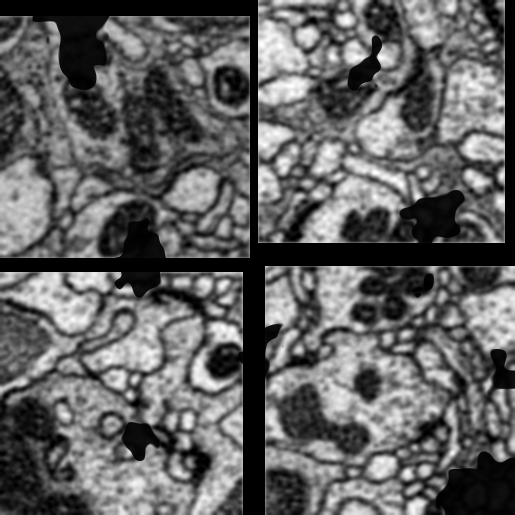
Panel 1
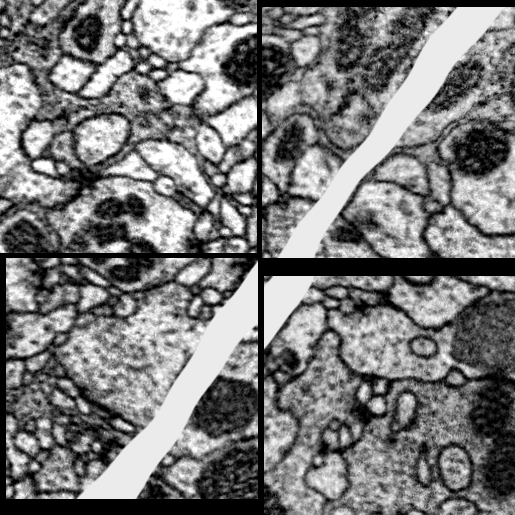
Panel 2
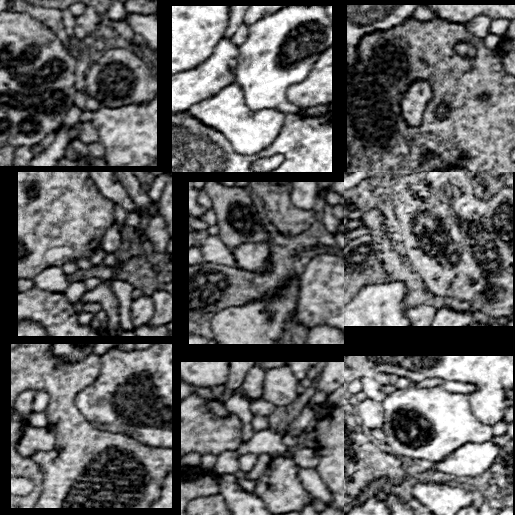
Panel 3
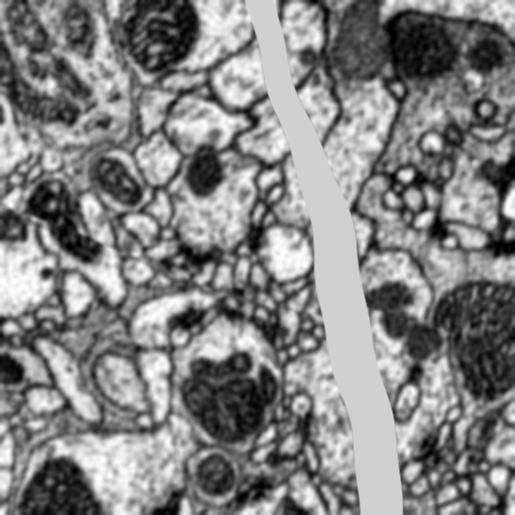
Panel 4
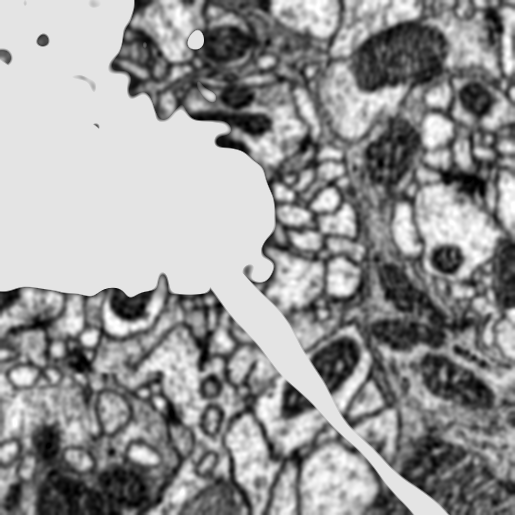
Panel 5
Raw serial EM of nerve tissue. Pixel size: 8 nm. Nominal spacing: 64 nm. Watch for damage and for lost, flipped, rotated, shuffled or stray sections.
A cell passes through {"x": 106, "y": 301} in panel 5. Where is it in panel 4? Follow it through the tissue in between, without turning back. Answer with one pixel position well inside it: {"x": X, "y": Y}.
{"x": 286, "y": 253}

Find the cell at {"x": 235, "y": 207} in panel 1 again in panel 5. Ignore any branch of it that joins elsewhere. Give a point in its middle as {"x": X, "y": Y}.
{"x": 309, "y": 240}

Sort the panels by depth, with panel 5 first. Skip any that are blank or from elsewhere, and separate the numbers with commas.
5, 1, 3, 2, 4

